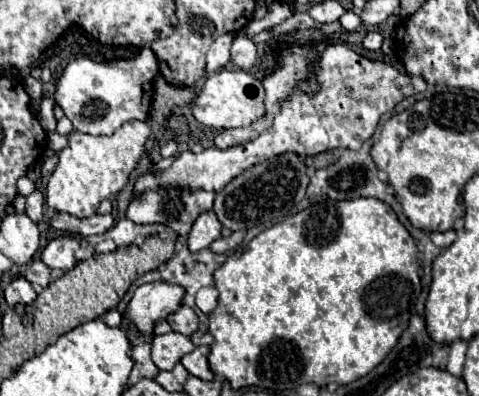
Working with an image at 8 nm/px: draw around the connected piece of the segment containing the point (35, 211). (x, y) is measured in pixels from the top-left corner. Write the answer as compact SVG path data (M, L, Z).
M34 190L30 196L26 196L26 214L34 220L42 220L42 204L44 204L44 194L40 190Z

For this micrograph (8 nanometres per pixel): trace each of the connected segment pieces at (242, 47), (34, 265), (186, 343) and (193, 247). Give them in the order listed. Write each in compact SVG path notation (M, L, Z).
M236 36L232 42L232 60L242 70L250 70L256 62L258 48L248 36Z
M32 260L26 270L24 270L24 278L32 284L32 286L40 286L40 288L46 288L52 280L52 270L42 262L42 260Z
M170 332L162 336L154 336L152 340L152 360L160 370L172 370L182 356L190 354L194 350L194 344L188 336Z
M212 210L200 214L200 218L192 224L192 230L188 234L188 250L190 252L200 252L208 248L214 240L220 238L222 224L218 222L216 214Z

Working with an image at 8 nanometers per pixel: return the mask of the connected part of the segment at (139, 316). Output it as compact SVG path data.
M150 282L136 288L126 312L140 332L150 334L158 320L176 312L182 304L184 288L170 282Z

